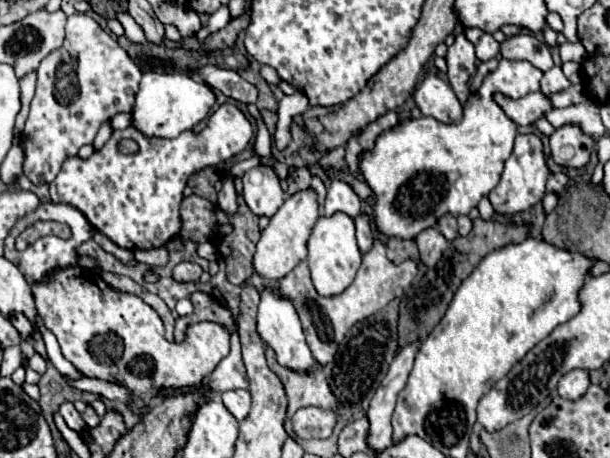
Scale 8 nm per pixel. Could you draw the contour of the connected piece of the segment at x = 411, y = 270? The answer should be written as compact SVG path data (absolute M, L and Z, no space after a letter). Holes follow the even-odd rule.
M375 238L371 250L363 254L363 264L361 264L355 280L351 282L351 286L345 292L341 292L337 296L319 296L313 282L311 282L307 262L297 264L285 278L281 278L279 292L295 304L297 314L299 314L301 324L303 324L303 332L307 336L307 344L313 352L313 358L321 364L327 364L333 358L333 354L337 352L337 344L343 340L345 332L355 322L365 320L367 316L371 316L377 310L381 310L383 306L387 306L391 300L403 296L403 292L411 286L411 280L415 276L417 276L417 262L405 260L401 264L393 264L385 256L385 242L381 238ZM317 326L327 326L327 332L331 334L329 340L321 338Z

